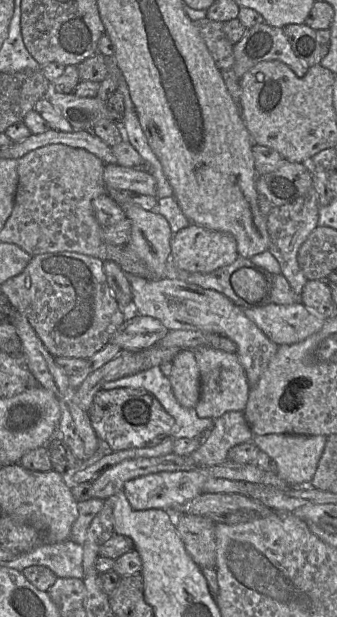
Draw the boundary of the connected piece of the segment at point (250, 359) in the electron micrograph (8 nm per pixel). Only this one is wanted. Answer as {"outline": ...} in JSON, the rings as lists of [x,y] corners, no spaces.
{"outline":[[[127,275],[127,278],[132,291],[131,313],[135,312],[135,314],[141,316],[155,318],[169,331],[201,331],[204,333],[219,334],[231,339],[237,345],[236,354],[245,370],[250,390],[258,383],[279,345],[271,341],[263,331],[244,314],[243,308],[234,304],[222,293],[211,289],[204,289],[181,280],[169,278],[150,280],[135,275]]]}

